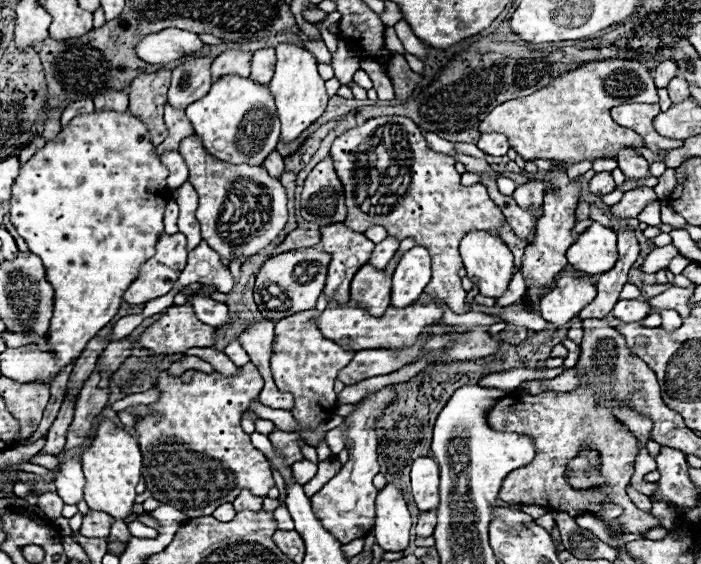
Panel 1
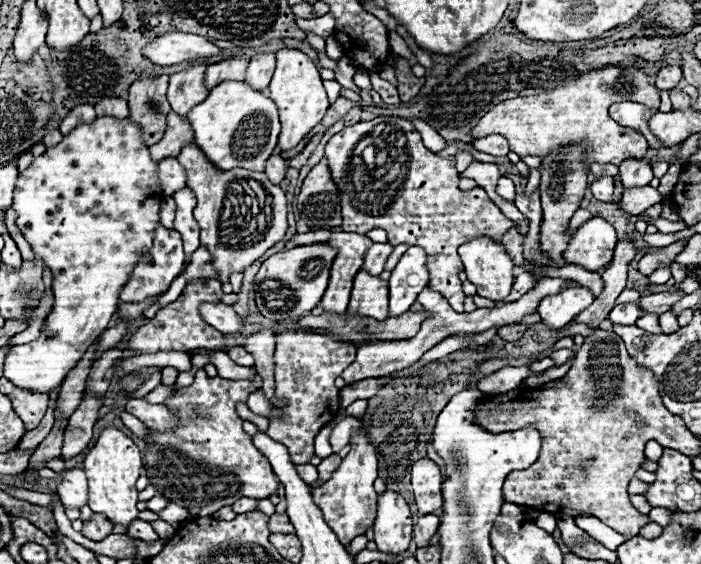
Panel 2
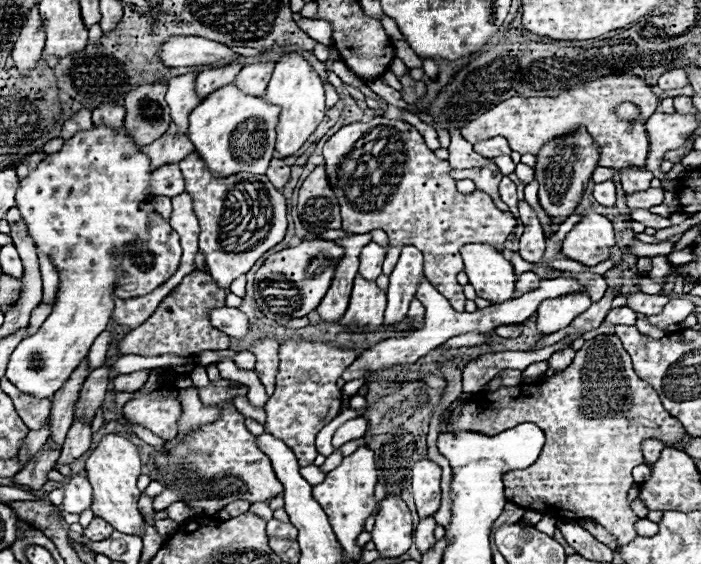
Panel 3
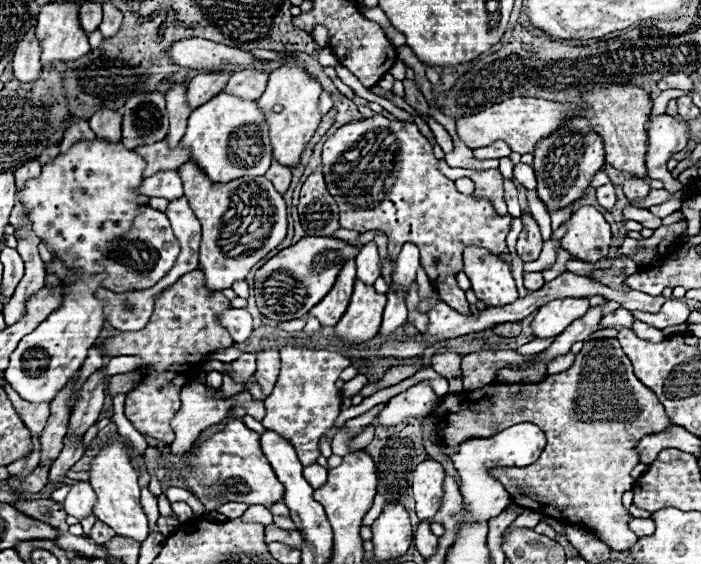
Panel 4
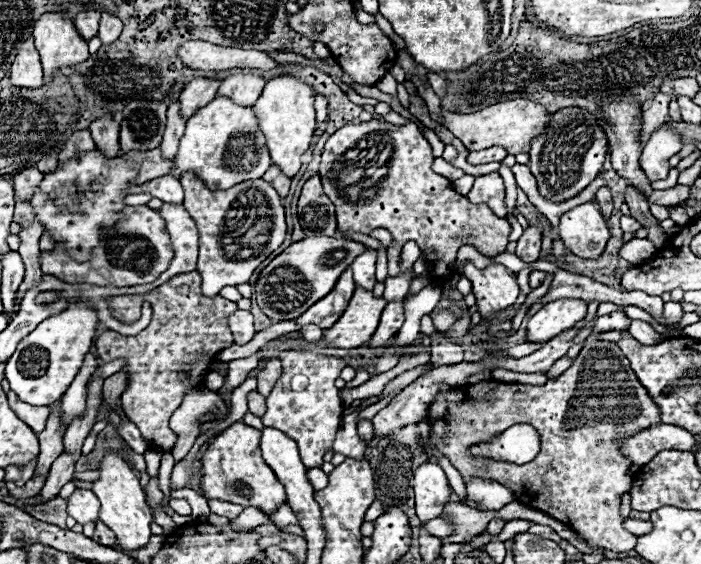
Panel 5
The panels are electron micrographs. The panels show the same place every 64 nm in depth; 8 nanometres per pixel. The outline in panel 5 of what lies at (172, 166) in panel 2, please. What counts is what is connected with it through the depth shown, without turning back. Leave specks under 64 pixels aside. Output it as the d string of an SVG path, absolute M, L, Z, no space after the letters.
M170 174L154 178L150 182L144 182L140 186L131 186L124 190L124 193L127 195L140 192L146 192L152 198L160 198L160 200L172 202L172 204L180 204L184 200L184 192L182 192L180 180L174 178L174 176L170 176Z

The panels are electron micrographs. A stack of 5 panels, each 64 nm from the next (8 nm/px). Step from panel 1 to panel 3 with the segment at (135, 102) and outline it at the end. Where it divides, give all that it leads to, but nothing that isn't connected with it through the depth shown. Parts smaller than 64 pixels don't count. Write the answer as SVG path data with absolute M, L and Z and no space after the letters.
M166 82L142 84L132 88L126 96L124 126L140 146L152 144L168 130L170 110L164 100L166 88Z

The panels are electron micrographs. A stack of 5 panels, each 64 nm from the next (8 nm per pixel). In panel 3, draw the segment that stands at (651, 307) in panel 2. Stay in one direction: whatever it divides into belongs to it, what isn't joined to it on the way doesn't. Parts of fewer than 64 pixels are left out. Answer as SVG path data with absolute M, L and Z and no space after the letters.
M636 292L628 296L628 306L632 306L632 310L644 314L644 316L654 316L660 314L664 310L664 306L670 302L672 296L664 296L664 294L644 294L644 292Z

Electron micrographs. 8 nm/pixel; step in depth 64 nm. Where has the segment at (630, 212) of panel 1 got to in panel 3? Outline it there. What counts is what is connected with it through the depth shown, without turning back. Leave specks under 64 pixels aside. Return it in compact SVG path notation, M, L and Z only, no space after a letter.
M648 188L644 192L634 192L634 194L626 194L626 202L630 210L638 210L638 208L652 208L662 204L664 200L664 190L662 188Z

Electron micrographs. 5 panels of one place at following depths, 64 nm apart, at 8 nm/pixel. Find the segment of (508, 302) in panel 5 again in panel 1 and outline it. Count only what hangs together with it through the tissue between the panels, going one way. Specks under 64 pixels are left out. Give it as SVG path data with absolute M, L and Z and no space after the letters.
M472 230L460 242L460 256L462 256L464 266L468 270L468 278L474 284L478 284L482 296L500 298L500 294L504 294L504 290L508 288L508 282L512 278L514 256L500 236L484 232L484 230Z

